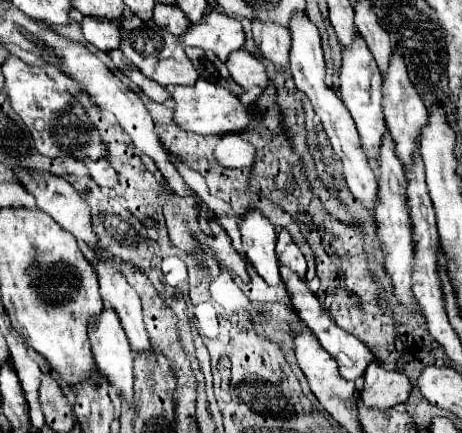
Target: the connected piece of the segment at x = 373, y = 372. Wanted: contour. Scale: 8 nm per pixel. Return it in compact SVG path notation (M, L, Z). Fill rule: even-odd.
M373 361L369 367L367 367L367 371L365 371L365 375L363 375L363 381L365 381L365 385L363 385L363 391L361 391L361 399L363 399L363 403L367 405L367 407L371 407L371 409L381 409L381 411L385 411L385 409L391 409L391 407L395 407L397 403L405 403L407 399L409 399L409 393L411 393L411 381L407 379L407 375L403 375L403 373L399 373L399 371L387 371L381 363L377 363L377 361Z

